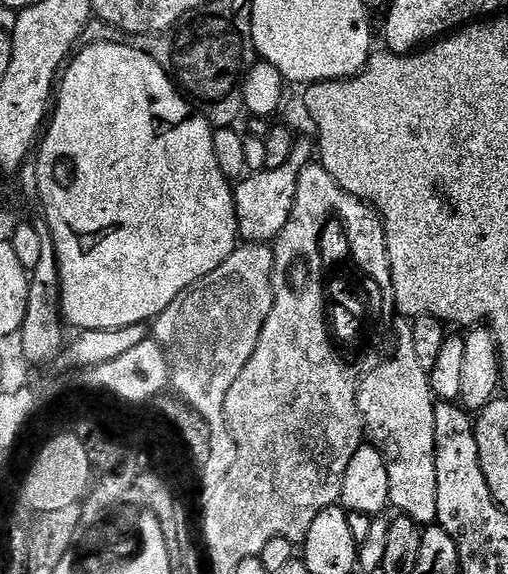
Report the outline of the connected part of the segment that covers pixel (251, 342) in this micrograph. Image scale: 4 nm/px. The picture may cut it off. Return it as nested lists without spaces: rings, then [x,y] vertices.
[[[242,244],[238,249],[216,268],[216,272],[208,272],[200,280],[196,280],[164,312],[160,312],[152,322],[152,338],[165,350],[170,363],[170,381],[173,393],[182,399],[210,425],[211,434],[218,434],[218,442],[214,446],[230,446],[226,442],[226,413],[224,400],[228,400],[228,388],[236,381],[236,376],[244,372],[244,364],[252,360],[252,352],[256,352],[256,344],[260,340],[260,332],[264,328],[264,320],[268,320],[268,312],[272,312],[274,303],[274,252],[266,244]]]

